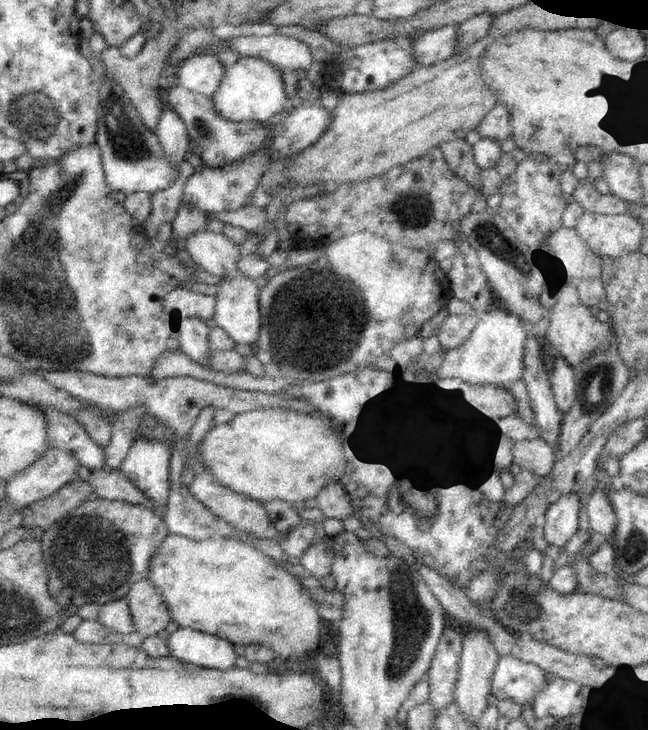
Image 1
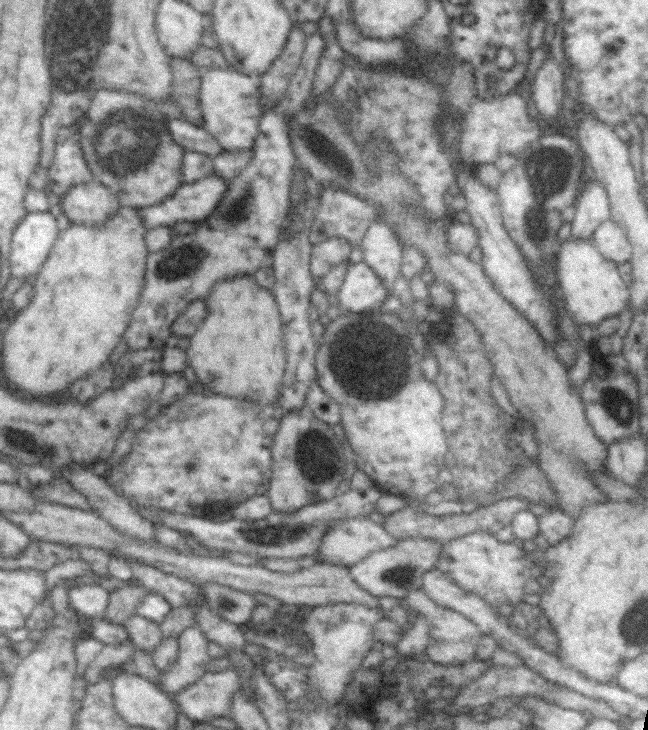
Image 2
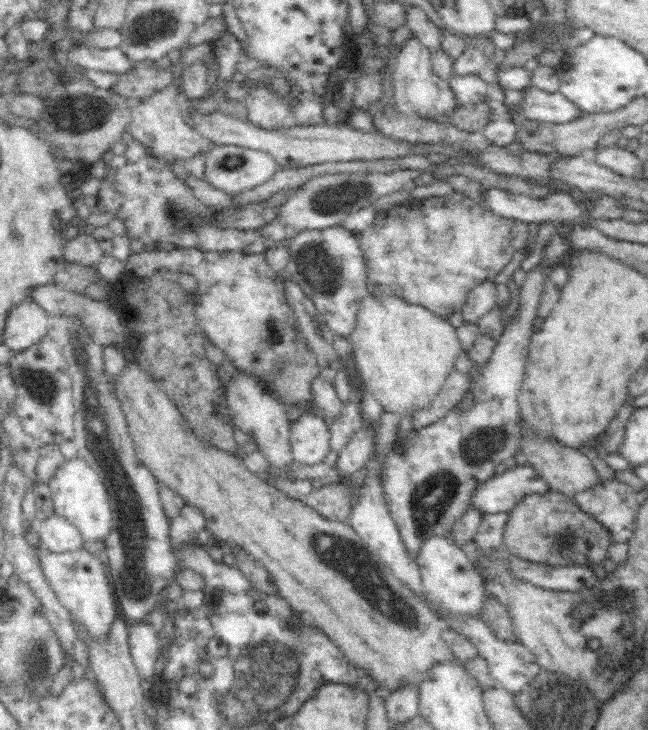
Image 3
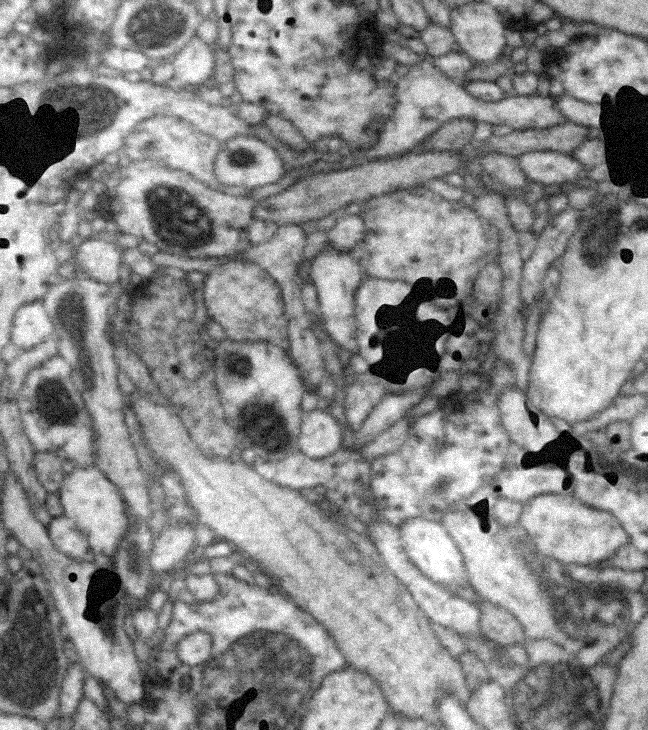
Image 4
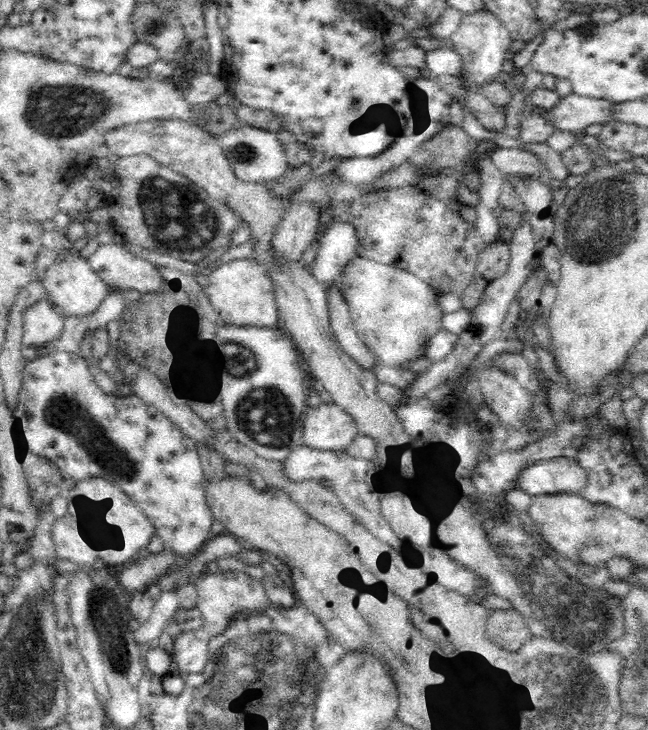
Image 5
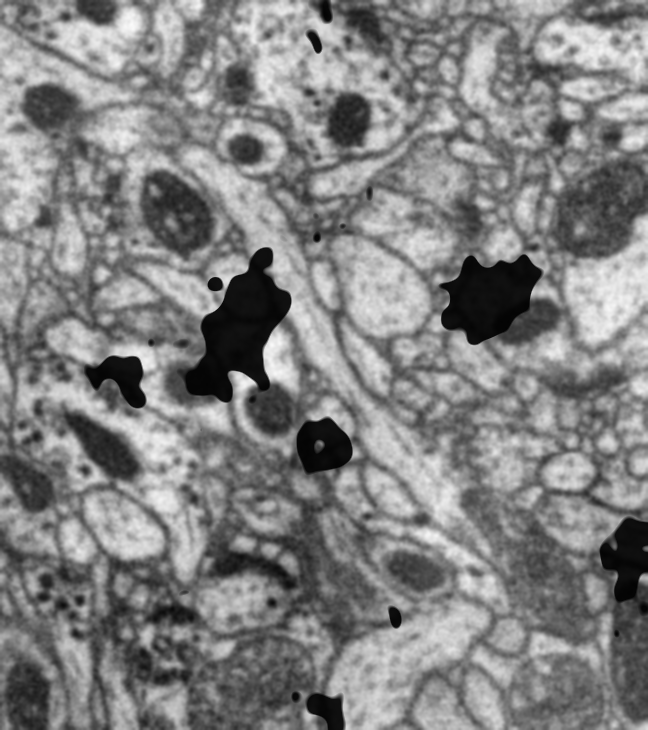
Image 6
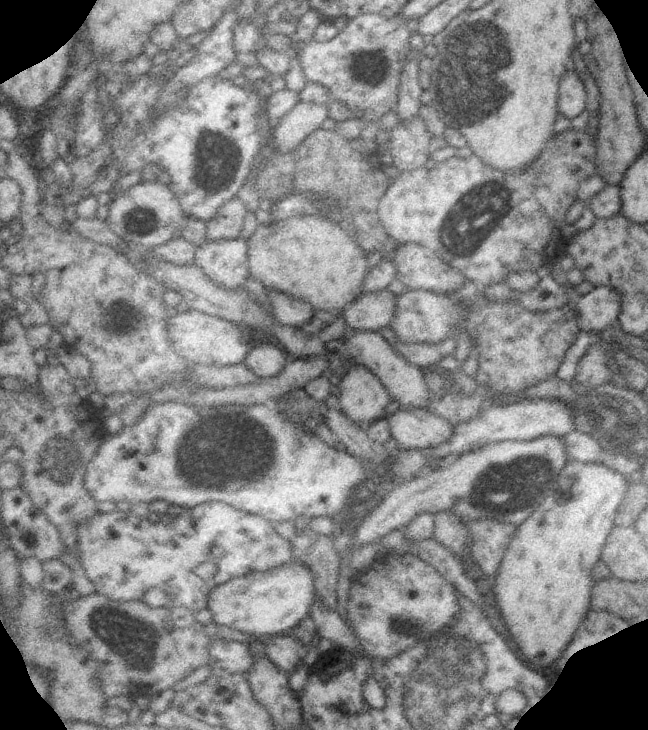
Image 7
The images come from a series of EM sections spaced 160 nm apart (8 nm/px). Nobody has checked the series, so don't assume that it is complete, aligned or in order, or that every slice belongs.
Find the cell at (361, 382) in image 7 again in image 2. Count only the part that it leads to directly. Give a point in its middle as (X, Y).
(362, 290)

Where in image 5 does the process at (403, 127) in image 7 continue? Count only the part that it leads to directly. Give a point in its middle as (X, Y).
(492, 264)

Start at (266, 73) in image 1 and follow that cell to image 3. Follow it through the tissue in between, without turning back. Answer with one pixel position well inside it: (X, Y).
(77, 492)

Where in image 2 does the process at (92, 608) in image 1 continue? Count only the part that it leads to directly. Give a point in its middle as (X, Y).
(69, 167)

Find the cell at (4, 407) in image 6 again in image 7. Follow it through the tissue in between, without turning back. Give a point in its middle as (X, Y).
(31, 532)

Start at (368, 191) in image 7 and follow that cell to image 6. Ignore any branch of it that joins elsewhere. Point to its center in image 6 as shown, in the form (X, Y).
(428, 172)

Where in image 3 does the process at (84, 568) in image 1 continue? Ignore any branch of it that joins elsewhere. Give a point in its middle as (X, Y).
(546, 528)

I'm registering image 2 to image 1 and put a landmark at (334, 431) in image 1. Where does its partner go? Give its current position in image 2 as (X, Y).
(258, 375)

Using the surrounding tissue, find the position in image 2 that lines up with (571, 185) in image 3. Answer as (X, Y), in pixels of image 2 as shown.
(52, 504)

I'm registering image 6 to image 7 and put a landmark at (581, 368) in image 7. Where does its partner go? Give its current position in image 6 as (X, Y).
(538, 507)

